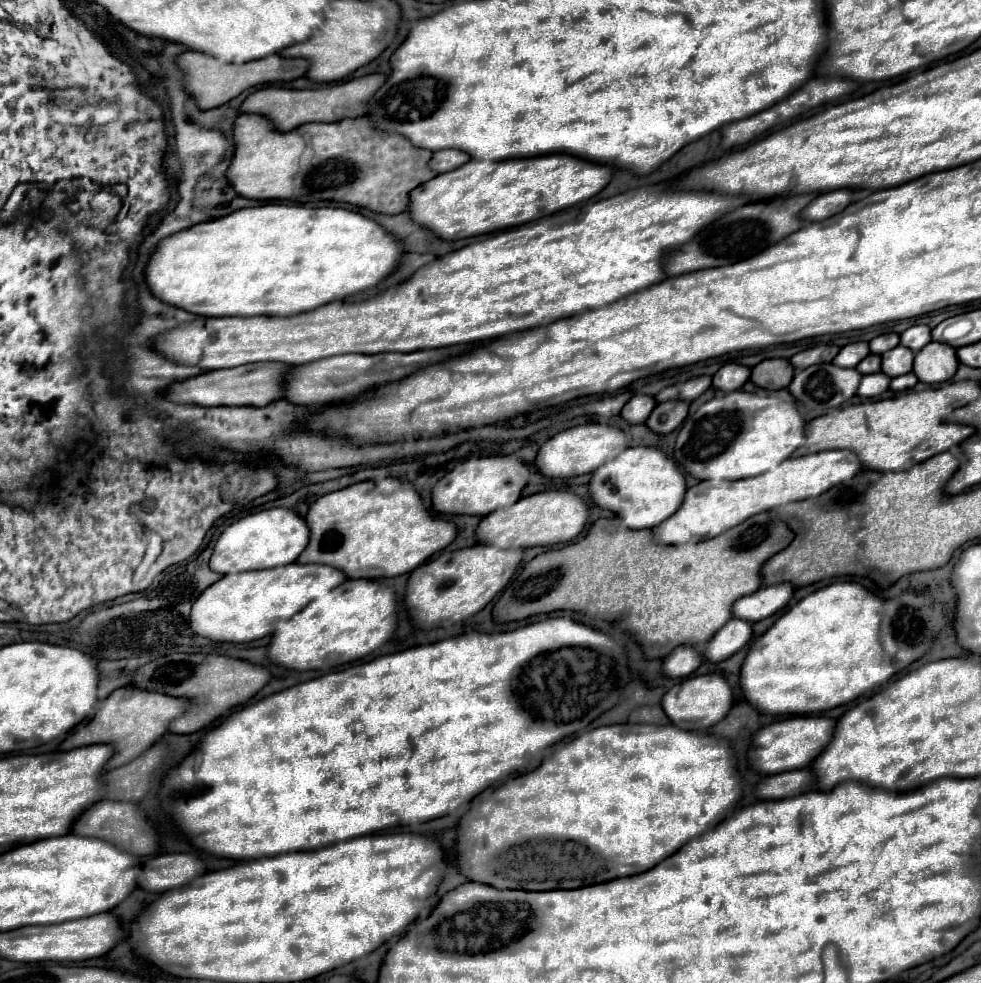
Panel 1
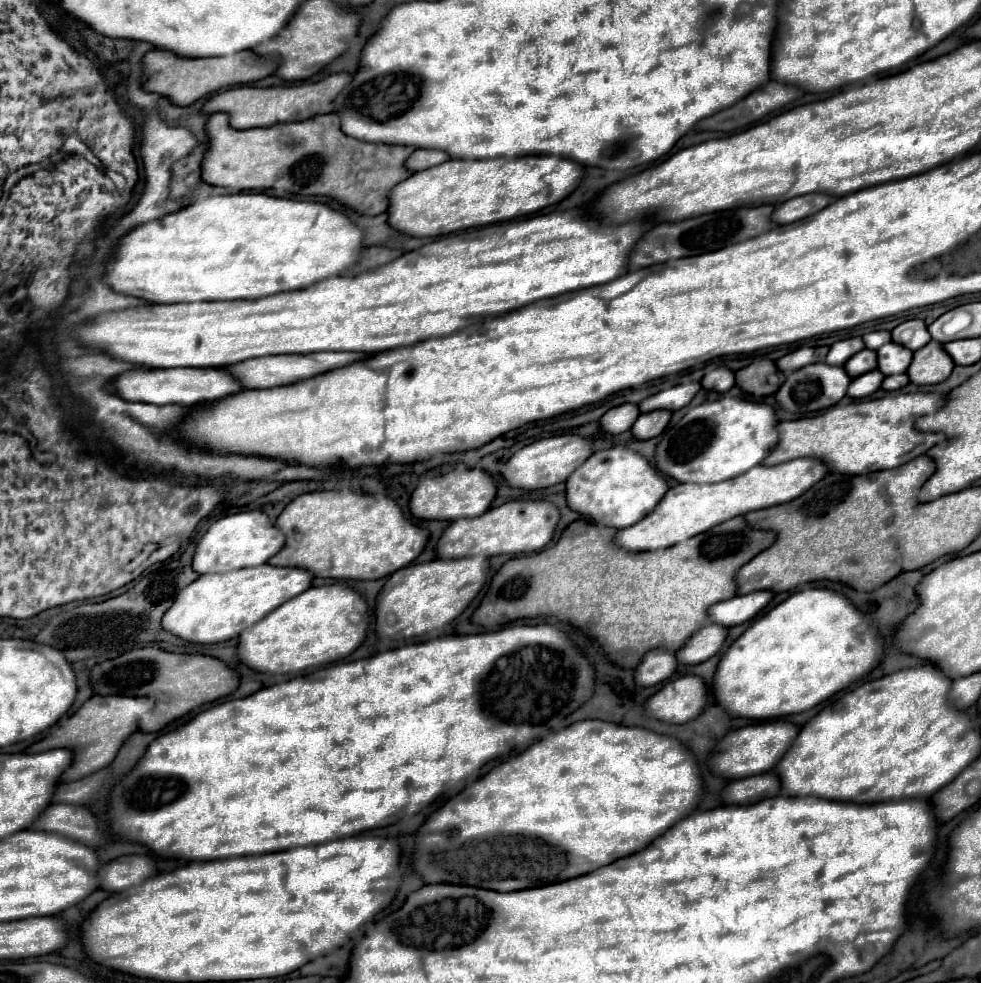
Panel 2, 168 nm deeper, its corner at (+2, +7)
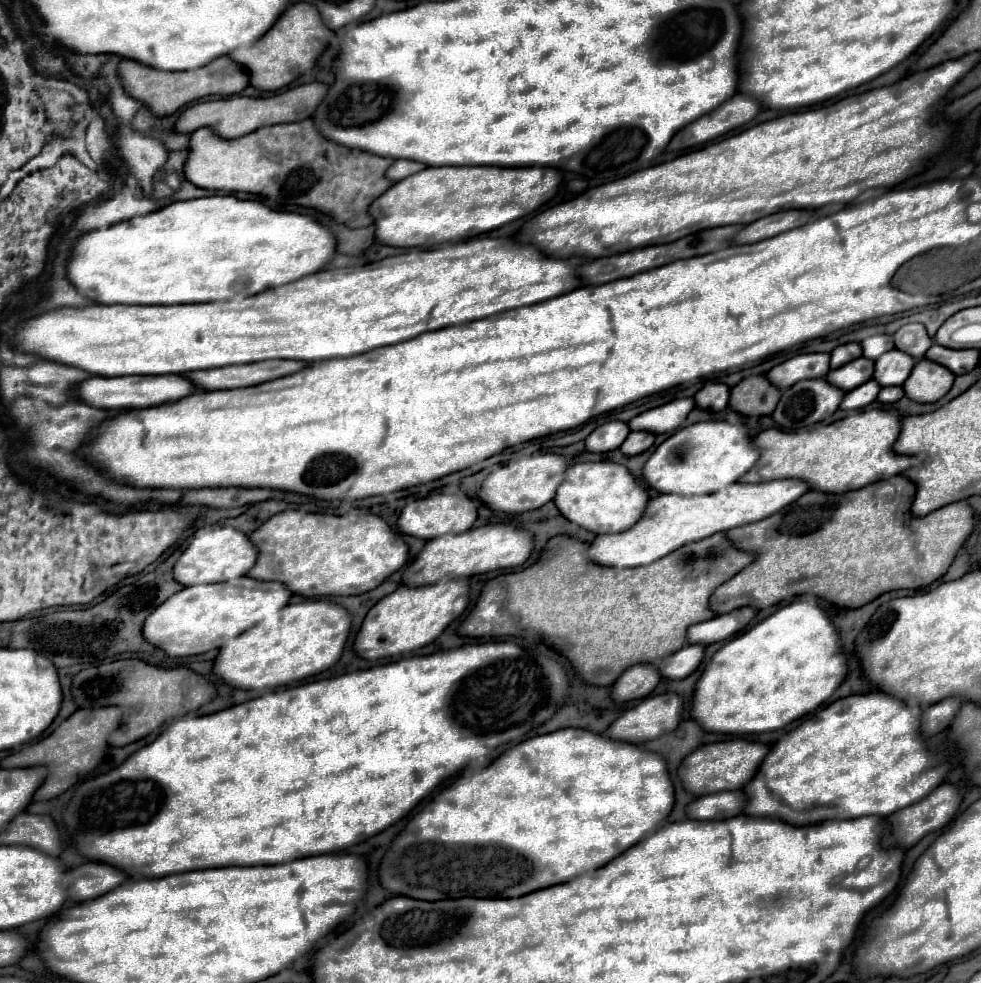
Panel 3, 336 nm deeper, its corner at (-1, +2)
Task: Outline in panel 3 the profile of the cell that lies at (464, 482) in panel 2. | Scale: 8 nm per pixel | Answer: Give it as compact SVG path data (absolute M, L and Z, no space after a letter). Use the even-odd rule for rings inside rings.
M434 492L426 498L412 500L404 506L404 510L398 518L398 530L400 530L400 534L406 534L406 536L432 540L432 538L438 538L444 534L460 534L464 530L470 530L476 516L478 516L476 504L468 496L464 496L460 492L452 492L452 494Z

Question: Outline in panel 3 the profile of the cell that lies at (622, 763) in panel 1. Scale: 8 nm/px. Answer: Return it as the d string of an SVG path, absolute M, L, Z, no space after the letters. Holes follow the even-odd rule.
M564 728L556 730L552 734L542 734L542 736L532 736L508 750L504 750L492 764L488 764L482 770L472 770L460 774L450 786L440 790L424 808L422 812L414 814L414 818L404 826L400 834L390 842L384 858L380 860L378 866L378 882L384 890L396 896L408 896L416 900L444 900L444 898L518 898L524 894L530 894L534 890L542 890L566 880L572 880L580 874L586 874L588 870L596 870L604 864L608 864L612 858L620 856L624 850L640 842L648 832L654 832L666 816L672 810L674 802L674 792L672 792L672 782L666 772L666 762L660 754L642 750L634 744L628 742L614 742L606 738L604 734L594 734L588 730L580 728Z

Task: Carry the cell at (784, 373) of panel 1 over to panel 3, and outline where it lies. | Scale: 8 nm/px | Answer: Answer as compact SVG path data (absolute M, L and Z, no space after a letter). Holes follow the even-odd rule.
M762 374L748 376L730 390L730 408L742 416L770 416L780 400L780 390Z

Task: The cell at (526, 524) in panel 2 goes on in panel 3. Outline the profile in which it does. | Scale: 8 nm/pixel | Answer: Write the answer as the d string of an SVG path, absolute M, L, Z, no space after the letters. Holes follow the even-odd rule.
M488 524L482 528L472 528L464 534L434 538L428 540L426 546L418 552L418 556L410 562L410 566L402 574L404 586L428 586L454 578L470 578L476 574L486 574L492 570L516 568L522 566L532 552L532 534L526 530L518 530L506 524Z

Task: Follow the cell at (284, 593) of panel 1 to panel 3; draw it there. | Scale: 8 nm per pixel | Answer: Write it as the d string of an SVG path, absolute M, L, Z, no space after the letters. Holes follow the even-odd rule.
M240 576L220 584L198 584L182 588L172 594L168 602L160 604L142 626L142 636L152 646L160 648L168 656L194 656L220 648L226 640L240 636L252 628L264 616L284 608L290 600L290 592L280 582L260 582L248 576Z

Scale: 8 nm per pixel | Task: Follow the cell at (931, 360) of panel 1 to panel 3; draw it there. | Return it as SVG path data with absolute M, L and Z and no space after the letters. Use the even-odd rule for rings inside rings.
M922 358L912 374L908 376L908 382L904 382L904 394L920 404L932 404L938 402L954 382L954 374L950 370L944 370L944 366L930 362Z

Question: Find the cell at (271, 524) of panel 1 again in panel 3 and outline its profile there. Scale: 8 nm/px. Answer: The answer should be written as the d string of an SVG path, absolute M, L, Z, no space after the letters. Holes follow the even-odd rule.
M218 526L208 532L196 534L188 548L180 554L178 562L174 564L174 578L182 586L194 586L194 584L212 584L212 582L224 582L232 580L234 576L244 576L256 562L258 550L252 546L250 538L242 534L236 528L230 526Z

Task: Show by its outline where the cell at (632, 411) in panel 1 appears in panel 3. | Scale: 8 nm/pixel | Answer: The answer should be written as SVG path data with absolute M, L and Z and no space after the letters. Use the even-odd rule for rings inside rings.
M612 420L606 422L602 426L598 426L586 440L586 450L588 452L610 452L620 448L620 444L624 442L624 438L630 434L628 424L620 422L620 420Z

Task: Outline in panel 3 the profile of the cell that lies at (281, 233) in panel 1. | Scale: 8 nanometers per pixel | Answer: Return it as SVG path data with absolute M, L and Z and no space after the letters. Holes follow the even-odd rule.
M206 196L206 198L174 202L170 206L156 210L156 212L136 216L128 222L118 222L118 224L82 234L72 248L72 256L68 260L66 270L68 270L68 280L72 282L72 286L82 296L88 296L92 302L98 302L98 304L194 304L194 302L228 300L232 296L254 296L254 294L264 292L268 288L276 288L276 286L294 282L302 276L308 276L308 274L322 270L332 260L334 252L336 252L336 240L332 238L330 230L326 226L322 226L320 222L316 222L312 216L296 214L296 212L276 212L276 210L270 210L268 206L256 202L256 200L238 200L234 196Z

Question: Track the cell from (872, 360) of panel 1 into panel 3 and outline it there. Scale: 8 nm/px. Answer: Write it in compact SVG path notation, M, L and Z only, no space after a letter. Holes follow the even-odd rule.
M862 356L840 366L840 370L830 370L826 378L828 382L832 382L832 386L840 386L840 390L850 392L856 386L868 382L872 378L872 372L874 372L874 362Z

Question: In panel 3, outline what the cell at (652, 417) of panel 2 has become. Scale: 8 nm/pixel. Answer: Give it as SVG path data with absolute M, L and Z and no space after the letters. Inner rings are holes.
M630 432L628 438L622 442L620 450L626 456L636 456L646 452L650 446L654 444L654 434L646 434L646 432Z

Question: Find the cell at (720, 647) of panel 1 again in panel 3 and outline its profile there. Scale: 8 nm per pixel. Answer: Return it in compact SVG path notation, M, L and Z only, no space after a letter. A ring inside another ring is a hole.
M684 646L676 654L664 658L658 672L662 678L670 678L670 680L686 678L698 668L702 656L704 656L704 646Z

